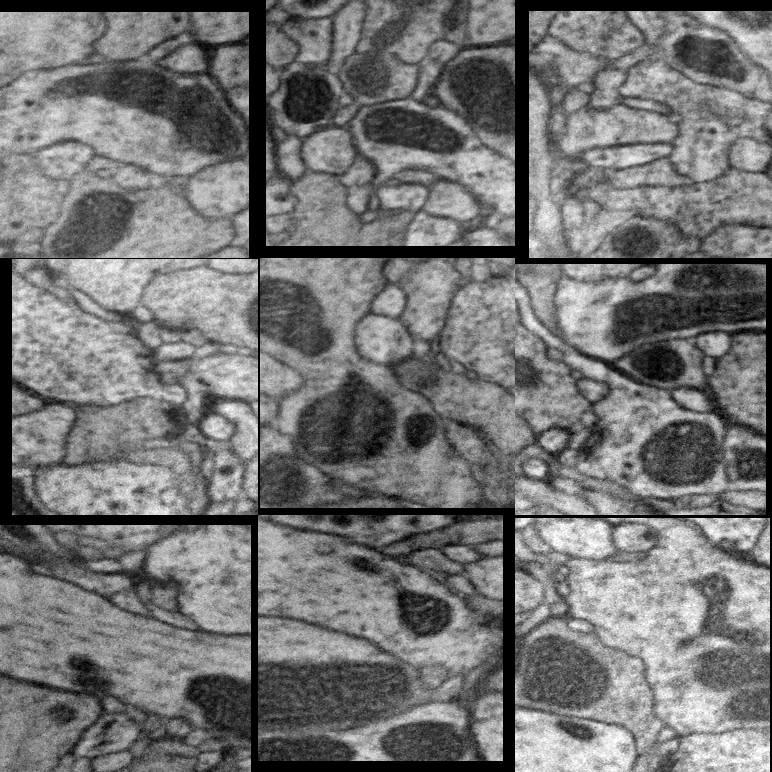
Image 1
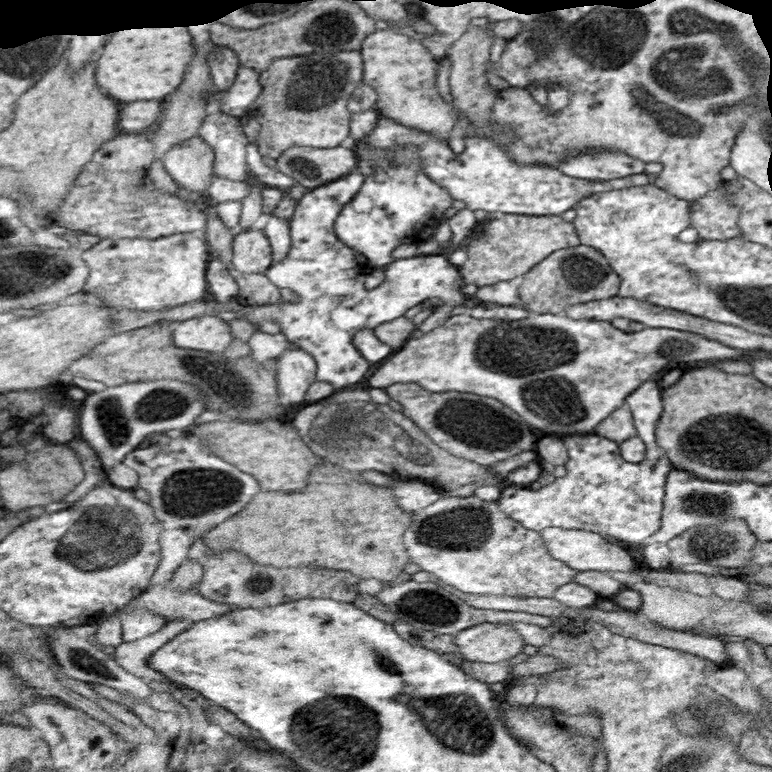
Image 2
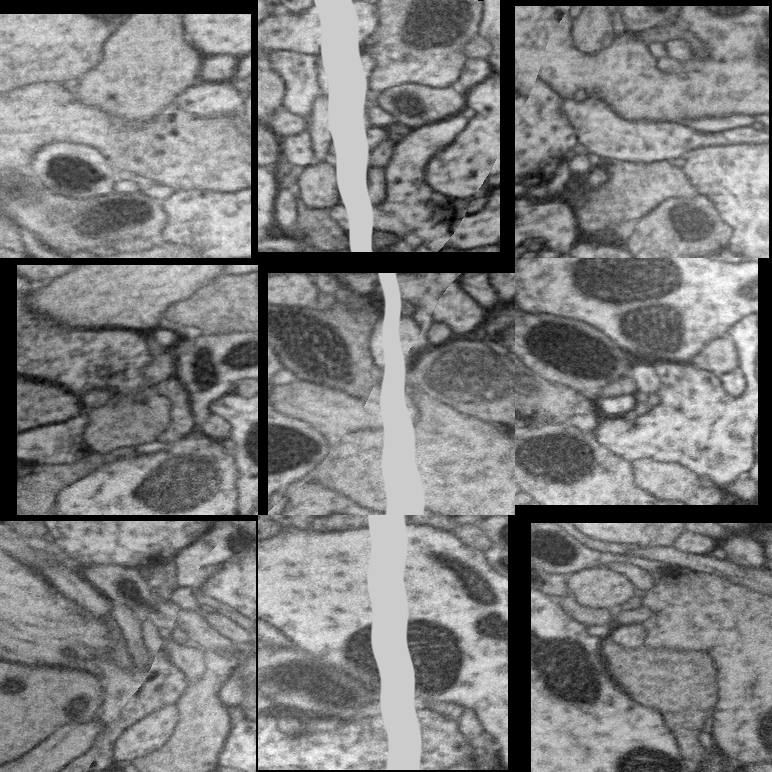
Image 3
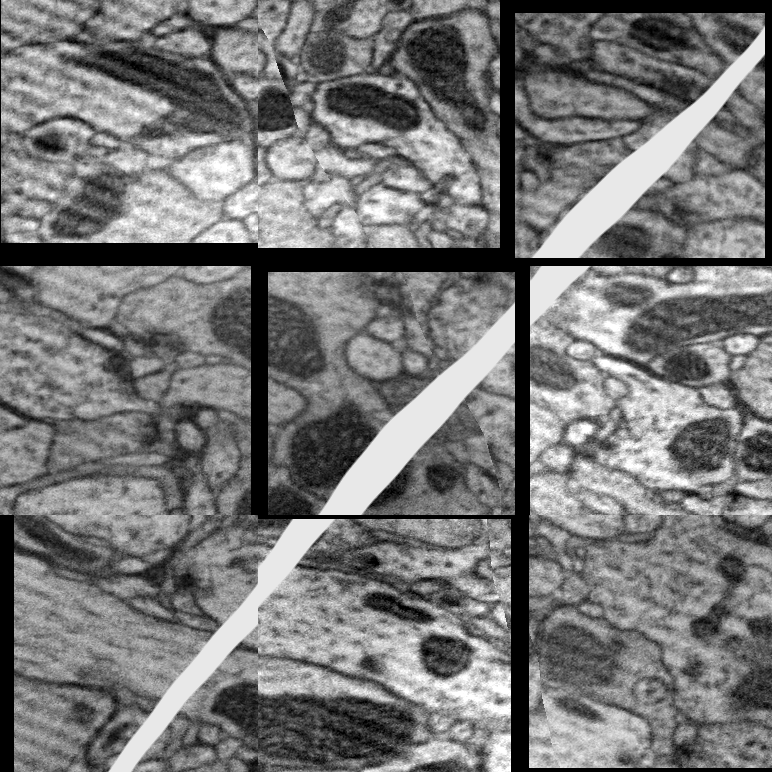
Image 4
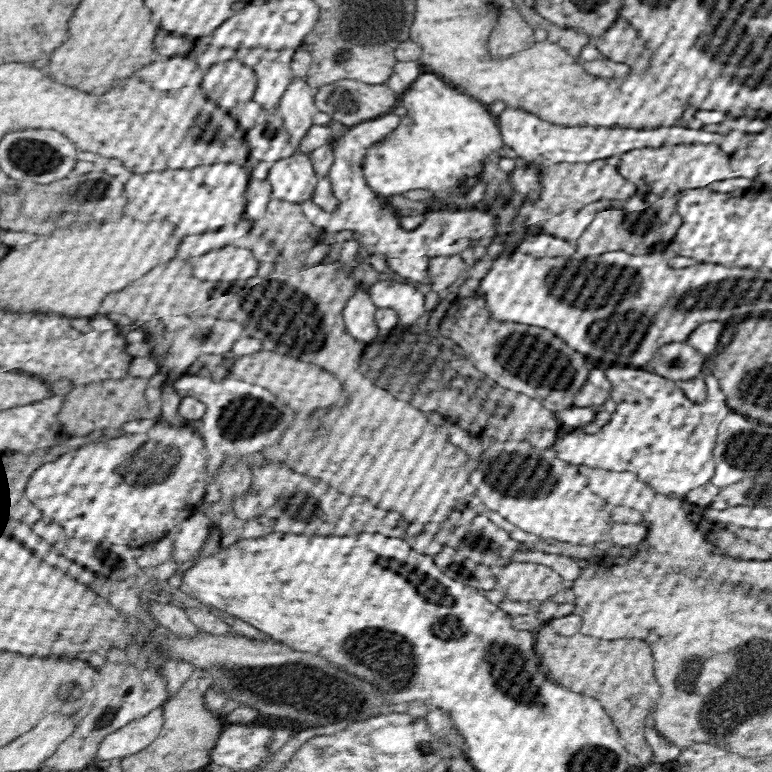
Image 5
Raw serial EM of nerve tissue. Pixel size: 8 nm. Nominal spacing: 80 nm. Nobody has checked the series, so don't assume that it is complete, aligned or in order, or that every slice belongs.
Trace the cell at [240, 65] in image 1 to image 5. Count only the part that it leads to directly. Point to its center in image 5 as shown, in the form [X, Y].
[228, 84]

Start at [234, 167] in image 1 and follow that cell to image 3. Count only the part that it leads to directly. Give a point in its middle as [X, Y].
[226, 226]

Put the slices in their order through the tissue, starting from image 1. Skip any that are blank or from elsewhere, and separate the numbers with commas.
1, 4, 5, 3, 2

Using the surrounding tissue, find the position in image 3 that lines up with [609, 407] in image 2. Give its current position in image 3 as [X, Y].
[706, 340]

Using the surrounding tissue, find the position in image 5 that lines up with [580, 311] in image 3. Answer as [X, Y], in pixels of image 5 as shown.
[541, 322]

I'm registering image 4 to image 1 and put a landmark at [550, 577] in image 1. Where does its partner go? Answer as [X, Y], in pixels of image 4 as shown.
[569, 561]

